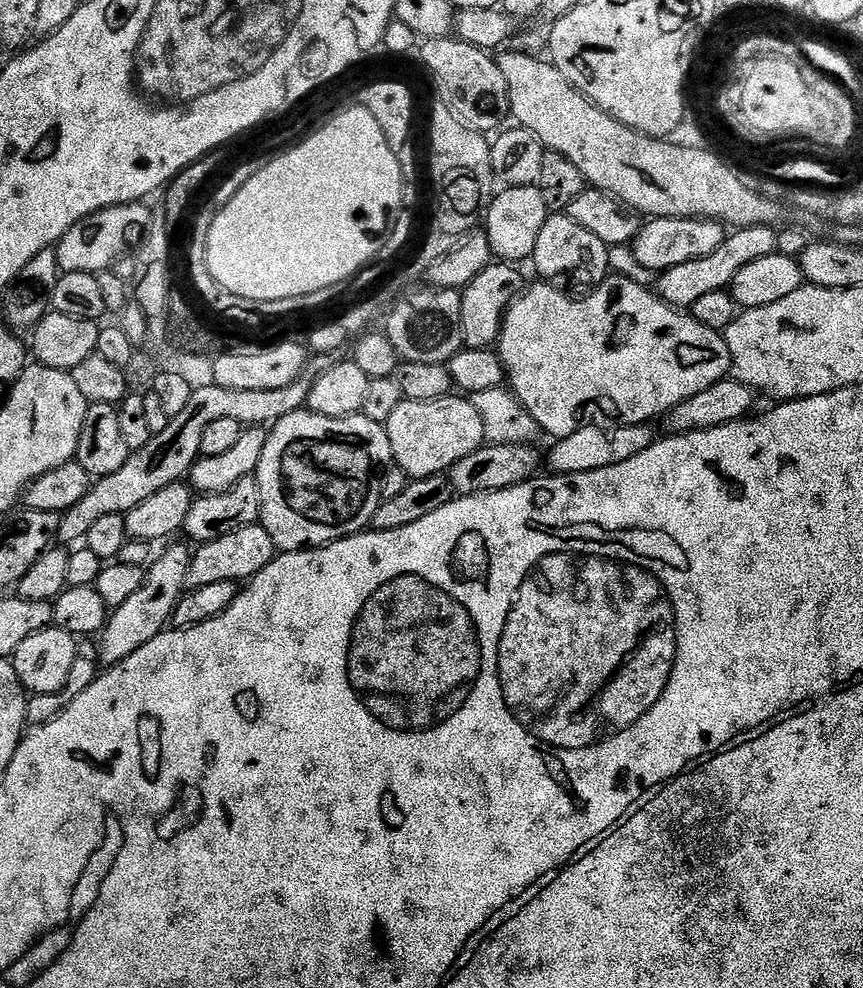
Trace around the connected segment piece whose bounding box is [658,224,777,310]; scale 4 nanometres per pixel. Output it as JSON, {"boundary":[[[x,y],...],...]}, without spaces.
{"boundary":[[[759,224],[758,226],[746,226],[737,228],[706,258],[698,258],[690,262],[682,262],[682,266],[674,266],[670,270],[659,273],[658,295],[673,308],[681,310],[691,309],[698,298],[703,298],[706,294],[711,294],[713,290],[725,290],[731,285],[734,274],[742,270],[742,266],[747,266],[749,262],[754,262],[758,258],[766,258],[774,254],[776,250],[777,229],[771,224]]]}

